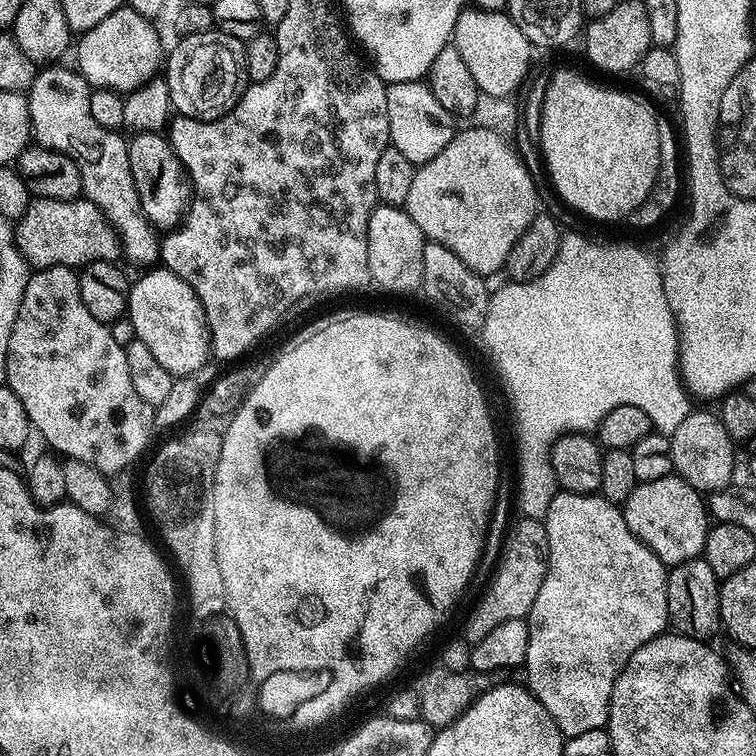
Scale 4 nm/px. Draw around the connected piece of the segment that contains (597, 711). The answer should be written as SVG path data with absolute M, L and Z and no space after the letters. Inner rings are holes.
M563 490L557 491L550 502L550 510L544 520L544 529L548 535L548 569L546 578L542 578L542 587L538 589L538 598L534 598L534 606L530 606L526 617L530 630L530 647L526 650L522 672L523 675L528 675L528 681L526 681L528 691L534 694L534 698L538 698L538 702L542 702L542 706L546 706L550 718L554 718L558 730L567 738L586 734L586 730L598 730L607 725L608 707L618 674L624 669L626 662L630 662L634 650L638 650L655 636L661 635L669 627L668 599L666 598L668 574L666 565L632 533L630 526L626 526L623 511L617 505L611 504L605 496L599 494L583 496Z

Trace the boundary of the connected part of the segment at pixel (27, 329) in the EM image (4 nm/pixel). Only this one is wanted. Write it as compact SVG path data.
M54 266L29 275L10 330L8 360L5 362L7 386L18 394L18 402L22 402L26 410L29 425L40 431L41 438L53 448L49 448L53 453L88 463L105 474L131 469L131 464L147 450L148 439L154 432L153 405L138 398L138 390L134 390L134 382L130 382L124 349L114 342L111 327L98 322L98 318L86 310L80 293L80 277L73 269Z

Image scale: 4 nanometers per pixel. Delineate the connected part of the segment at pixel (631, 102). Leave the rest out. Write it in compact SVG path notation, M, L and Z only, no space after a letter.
M568 68L551 73L546 86L545 100L541 104L541 124L538 135L544 151L544 164L556 192L576 212L592 220L627 218L642 206L650 194L660 169L660 143L658 142L658 113L644 100L628 92L615 92L603 88Z

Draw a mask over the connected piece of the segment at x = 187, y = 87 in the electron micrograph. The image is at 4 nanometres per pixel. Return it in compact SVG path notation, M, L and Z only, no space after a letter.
M203 32L202 34L190 34L177 39L172 53L166 56L166 79L168 81L168 93L172 99L173 109L179 115L189 116L195 120L216 120L225 116L240 99L241 92L246 87L244 74L244 45L245 41L238 38L230 38L225 32Z

